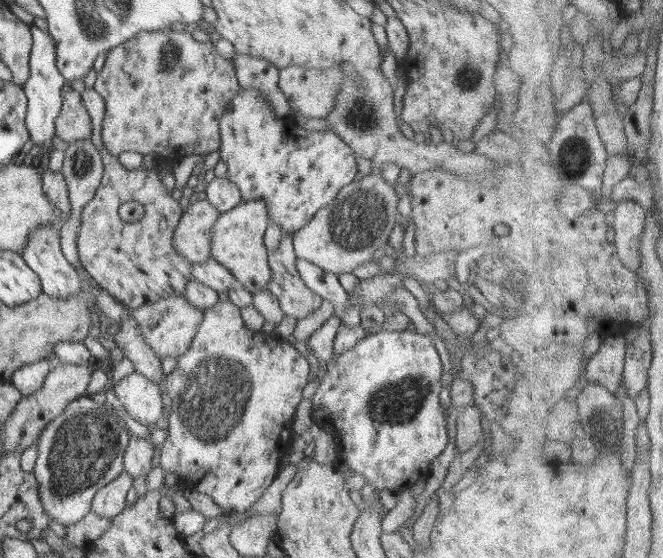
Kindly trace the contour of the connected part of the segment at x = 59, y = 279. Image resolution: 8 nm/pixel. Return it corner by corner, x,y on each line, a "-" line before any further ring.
55,224
38,226
28,237
28,245
22,252
25,263
39,276
42,292
52,297
68,297
84,289
78,272
62,255
60,247
60,229

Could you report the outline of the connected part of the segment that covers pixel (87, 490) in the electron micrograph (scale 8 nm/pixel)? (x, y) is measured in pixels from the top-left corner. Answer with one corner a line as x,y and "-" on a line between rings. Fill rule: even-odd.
80,396
41,431
38,457
32,473
46,514
58,524
70,526
91,510
96,492
123,472
123,455
129,432
114,413
91,397

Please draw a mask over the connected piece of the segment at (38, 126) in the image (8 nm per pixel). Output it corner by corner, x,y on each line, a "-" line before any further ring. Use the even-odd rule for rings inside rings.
32,25
31,35
33,44
29,56
30,77
22,86
23,92
27,98
26,128
30,132
30,140
35,146
40,146
37,165
41,167
45,164
45,159
53,149
52,138
55,135
55,120
61,111
62,95
64,88
67,87
67,81
59,72
56,64
56,44
50,36
48,30
41,29

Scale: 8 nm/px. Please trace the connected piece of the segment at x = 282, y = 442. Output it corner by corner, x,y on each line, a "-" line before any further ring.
218,301
215,305
204,310
204,319
198,329
196,335
190,343
188,350
177,357
178,362
174,370
166,376
163,383
163,393
168,396
168,404
171,405
170,411
170,425
168,426
168,436
160,448
160,462
158,465
168,473
174,473
179,479
178,485
189,492
196,491
210,496
219,507
228,513
242,513
252,507
264,494
266,489
274,481
278,475
278,464
280,459
286,458
288,452
291,450
293,442
292,423
294,422
296,408
302,400
302,390
308,381
307,374
310,374
310,366
306,357
298,352
289,340
282,340
273,334
264,331
251,331
244,325
241,317
241,309
238,306
228,301

